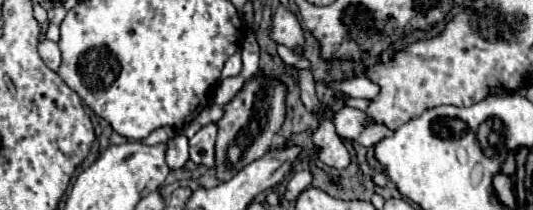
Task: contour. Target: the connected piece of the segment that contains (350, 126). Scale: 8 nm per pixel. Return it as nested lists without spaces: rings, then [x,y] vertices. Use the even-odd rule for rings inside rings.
[[[343,107],[335,113],[335,129],[341,139],[351,139],[351,141],[357,139],[367,123],[369,123],[369,117],[359,109]]]

